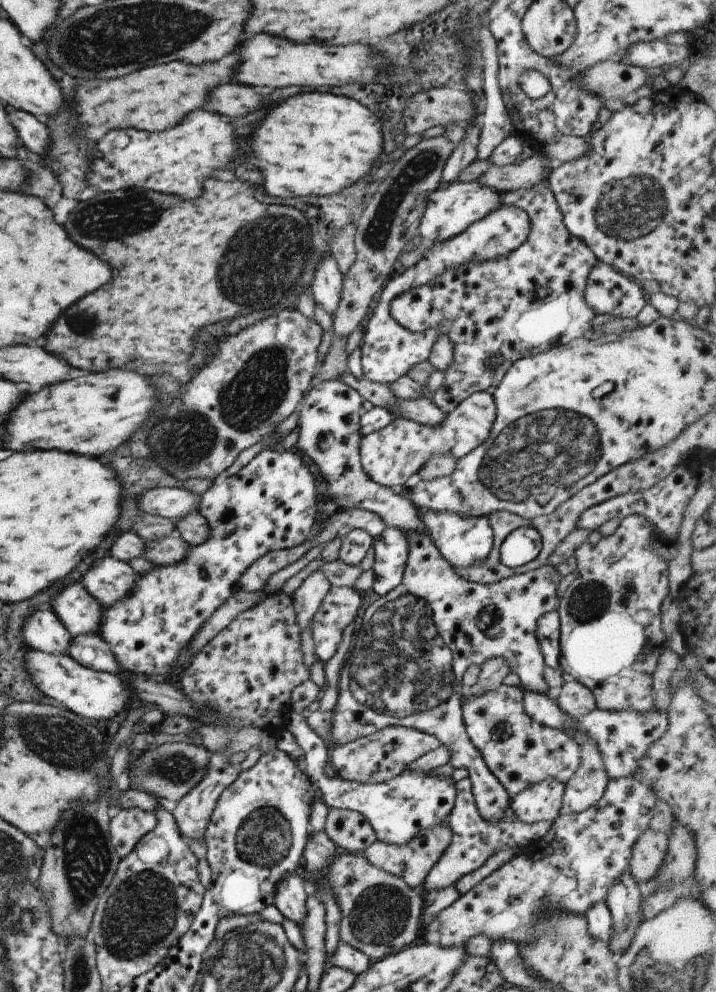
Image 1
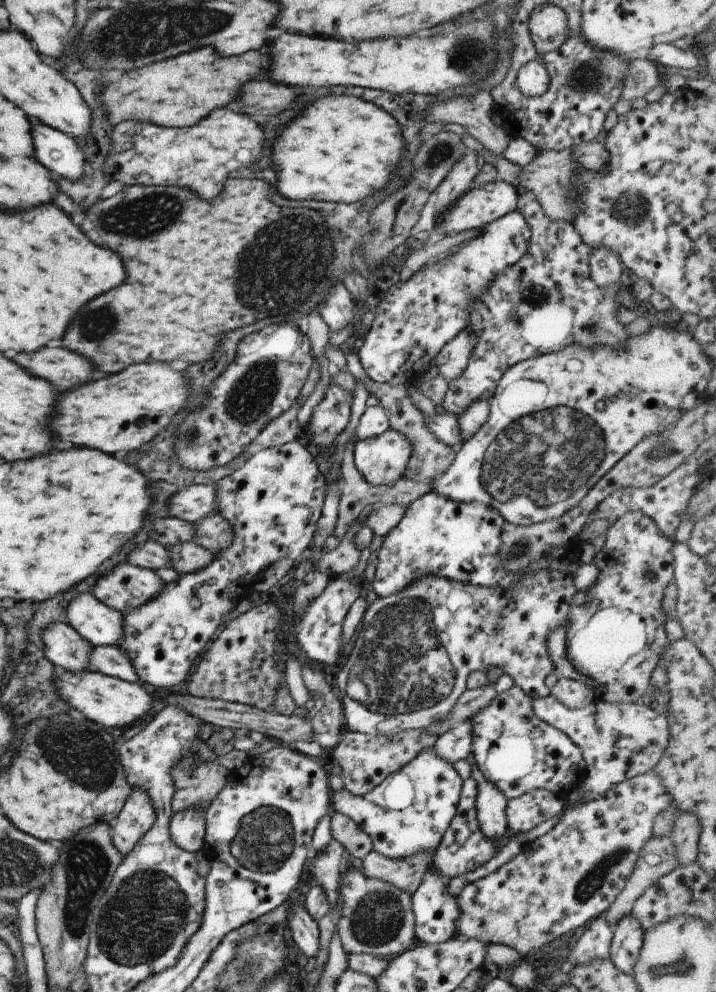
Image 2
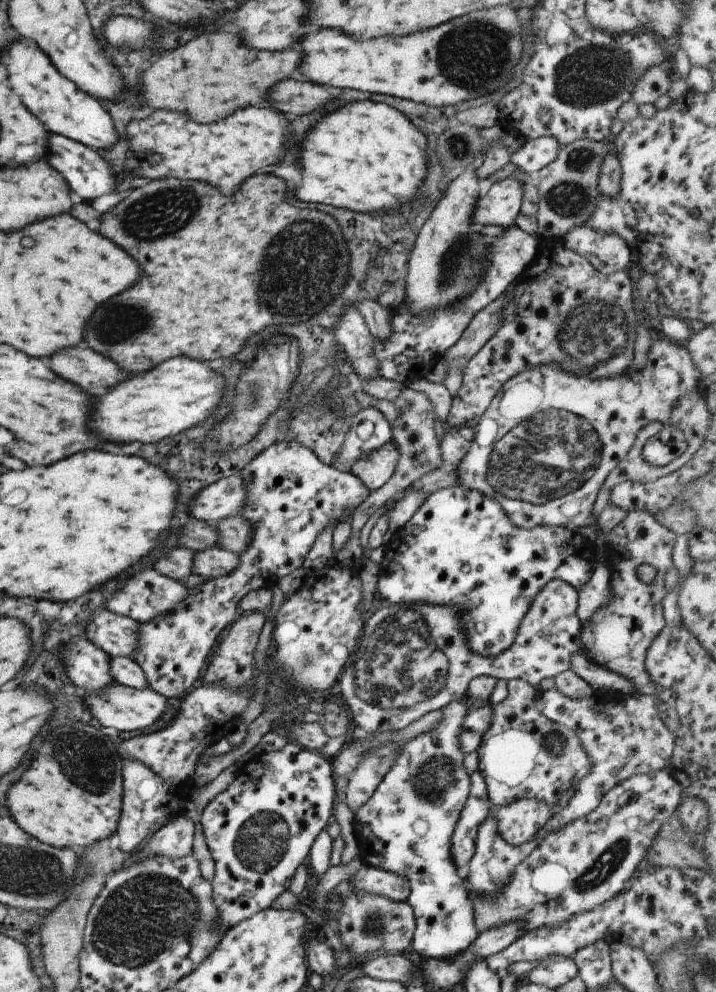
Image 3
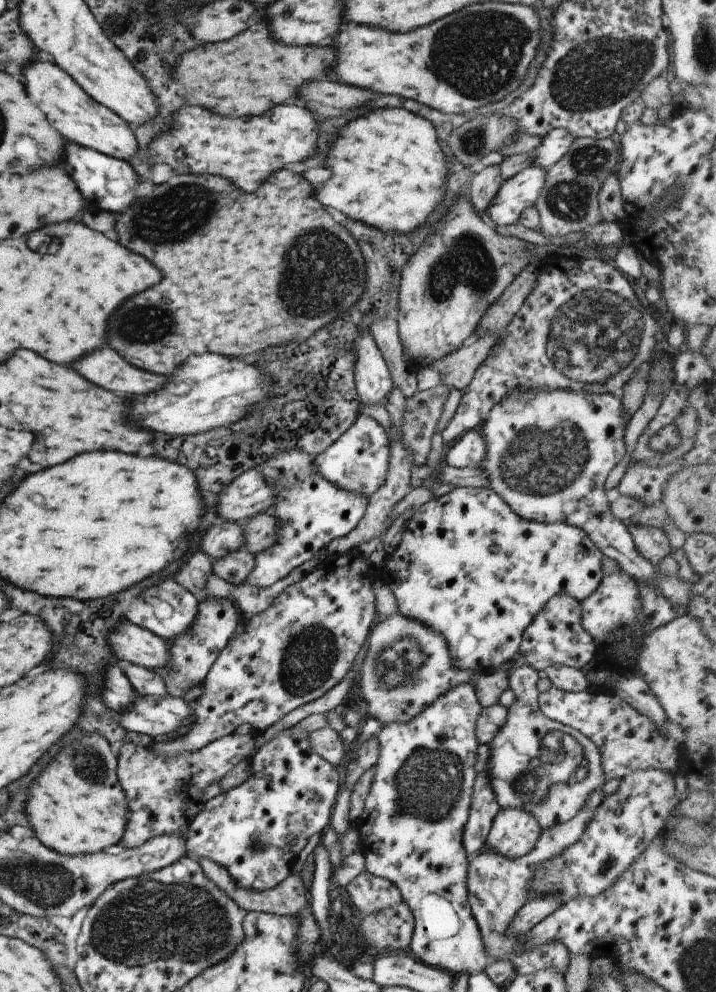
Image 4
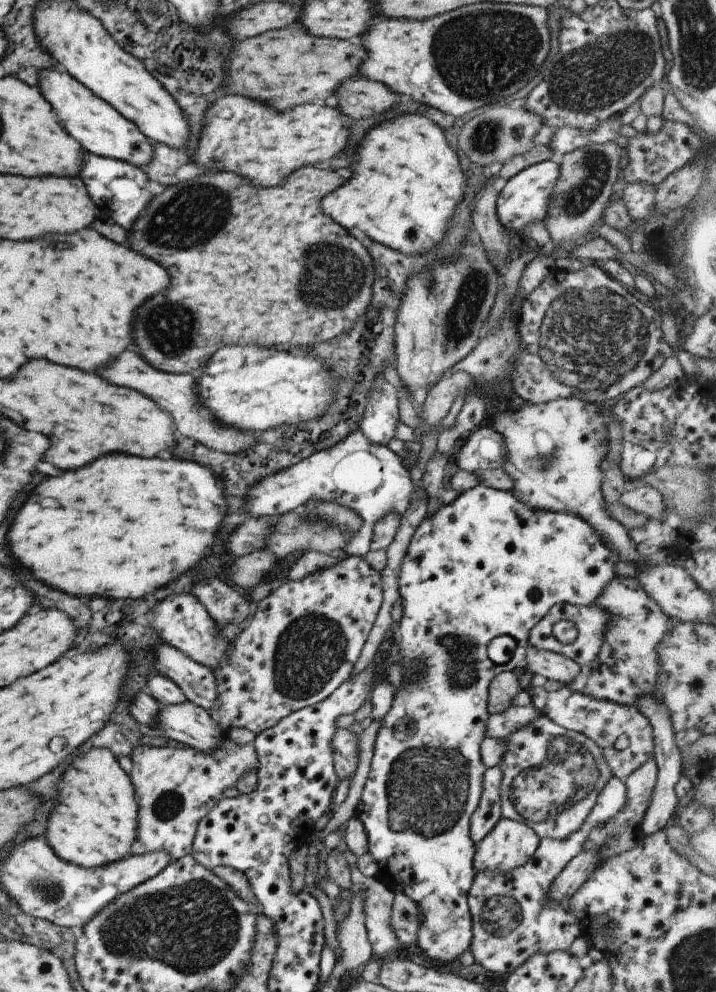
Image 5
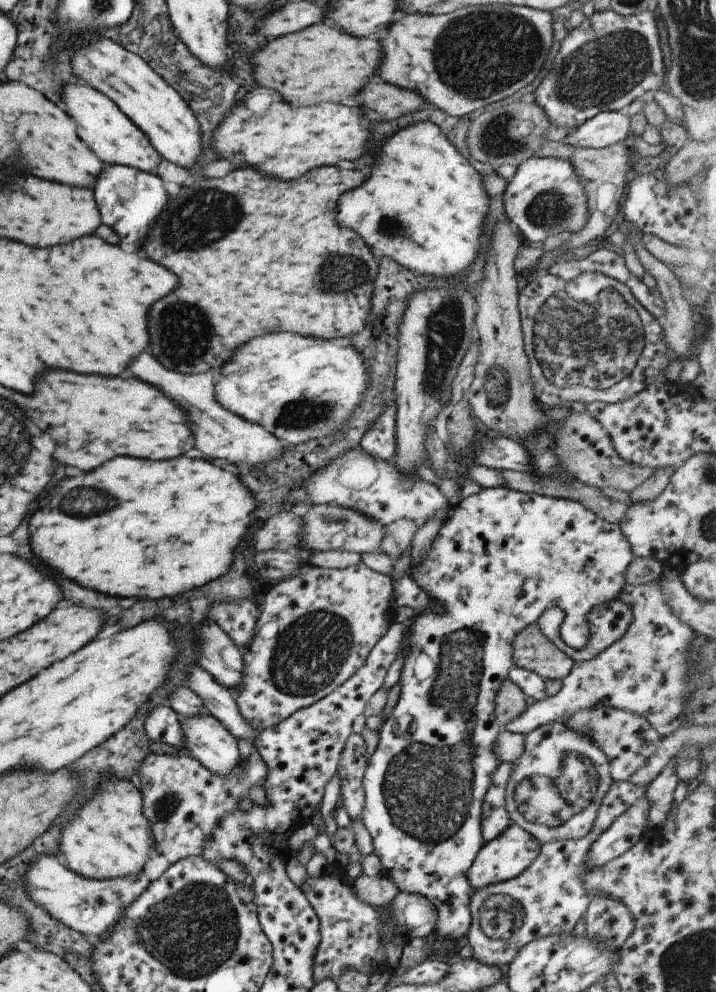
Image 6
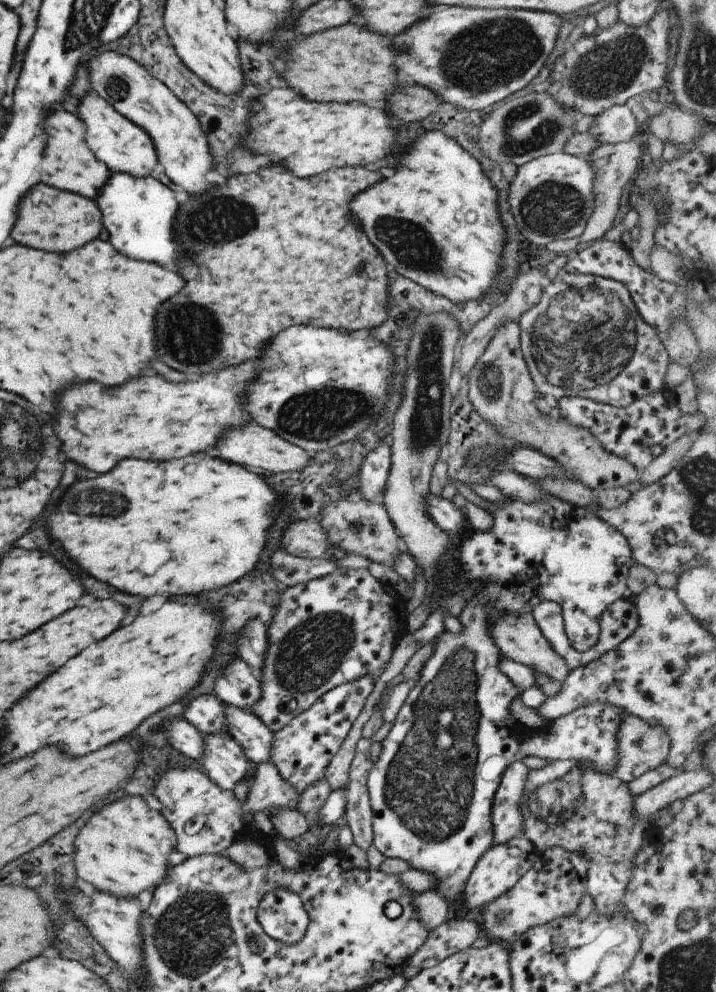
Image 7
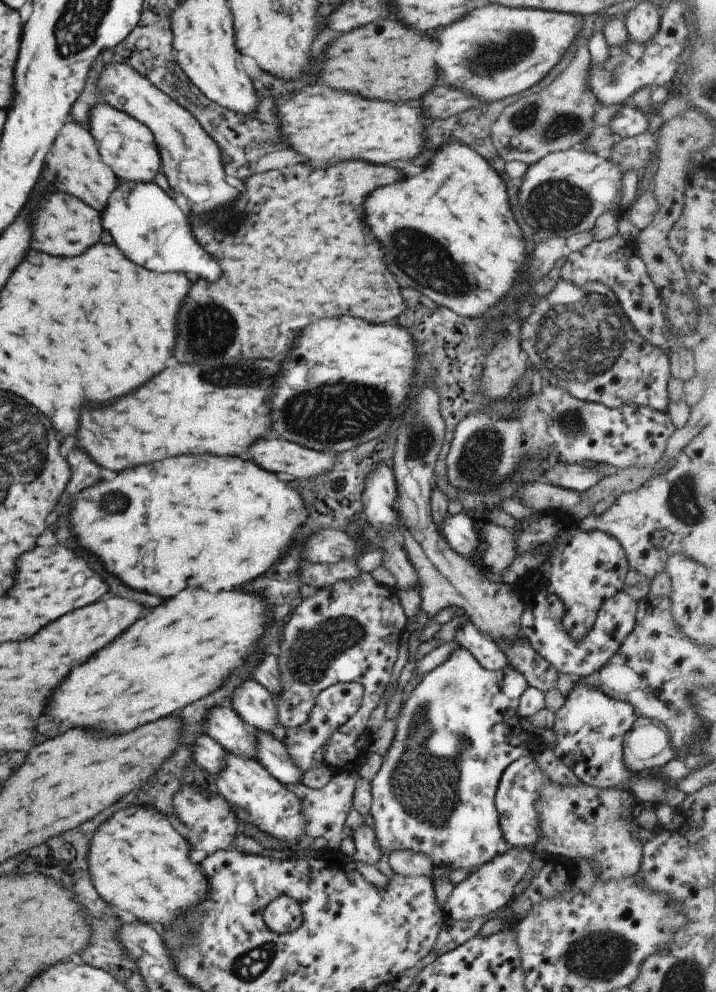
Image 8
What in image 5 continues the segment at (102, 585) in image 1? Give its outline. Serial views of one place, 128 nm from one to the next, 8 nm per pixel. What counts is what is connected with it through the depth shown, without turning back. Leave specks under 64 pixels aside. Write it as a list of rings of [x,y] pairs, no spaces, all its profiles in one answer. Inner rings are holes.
[[[179,592],[163,598],[157,606],[147,614],[147,624],[155,630],[161,641],[179,650],[192,662],[213,670],[217,664],[225,660],[229,642],[221,638],[216,623],[209,617],[205,608],[189,593]]]

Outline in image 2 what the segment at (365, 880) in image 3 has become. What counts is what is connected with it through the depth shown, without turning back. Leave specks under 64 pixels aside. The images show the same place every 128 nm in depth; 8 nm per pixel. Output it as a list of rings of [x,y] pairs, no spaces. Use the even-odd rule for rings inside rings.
[[[370,851],[358,865],[365,878],[381,880],[411,895],[419,886],[421,876],[425,874],[430,861],[429,854],[425,852],[413,854],[413,858],[405,860],[389,860],[377,852]]]

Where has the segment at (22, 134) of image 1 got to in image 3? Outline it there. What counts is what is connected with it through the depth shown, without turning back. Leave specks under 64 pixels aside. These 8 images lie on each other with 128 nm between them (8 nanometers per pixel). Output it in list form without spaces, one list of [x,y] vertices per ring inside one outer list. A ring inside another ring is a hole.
[[[49,133],[48,136],[47,146],[51,148],[51,158],[49,158],[49,152],[47,152],[47,162],[51,162],[51,168],[57,170],[61,178],[64,178],[69,190],[76,192],[83,199],[83,202],[90,203],[98,196],[120,189],[119,182],[115,178],[109,163],[97,150],[58,134]]]

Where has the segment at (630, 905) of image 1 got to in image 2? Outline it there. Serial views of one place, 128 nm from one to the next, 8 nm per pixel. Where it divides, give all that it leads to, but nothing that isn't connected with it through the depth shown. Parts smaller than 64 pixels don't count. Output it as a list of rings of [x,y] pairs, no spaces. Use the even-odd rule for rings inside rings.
[[[629,914],[617,920],[612,928],[609,957],[619,972],[633,976],[633,968],[641,952],[642,936],[641,926]]]

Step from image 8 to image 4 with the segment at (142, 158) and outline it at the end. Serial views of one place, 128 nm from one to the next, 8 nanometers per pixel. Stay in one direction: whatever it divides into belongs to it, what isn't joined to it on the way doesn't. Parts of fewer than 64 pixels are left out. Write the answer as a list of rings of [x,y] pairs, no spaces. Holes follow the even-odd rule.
[[[39,60],[29,62],[21,70],[21,74],[23,74],[23,84],[25,84],[25,76],[27,76],[29,100],[33,100],[33,104],[45,114],[47,122],[59,132],[66,142],[73,142],[78,146],[123,161],[135,156],[137,140],[135,140],[133,130],[130,130],[129,126],[109,108],[94,102],[93,98],[90,98],[73,82],[73,78],[70,78],[69,74],[65,74],[51,62],[39,62]]]

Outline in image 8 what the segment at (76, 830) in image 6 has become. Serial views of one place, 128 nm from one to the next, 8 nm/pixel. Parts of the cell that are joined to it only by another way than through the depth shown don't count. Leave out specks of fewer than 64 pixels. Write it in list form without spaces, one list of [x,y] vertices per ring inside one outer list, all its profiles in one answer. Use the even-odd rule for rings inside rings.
[[[127,806],[119,812],[113,812],[103,824],[99,824],[99,830],[93,832],[87,852],[87,872],[91,886],[107,904],[119,906],[143,922],[149,920],[169,924],[179,912],[188,913],[191,907],[200,905],[208,893],[208,882],[200,873],[198,864],[188,860],[190,851],[185,838],[175,831],[159,811],[153,807]]]

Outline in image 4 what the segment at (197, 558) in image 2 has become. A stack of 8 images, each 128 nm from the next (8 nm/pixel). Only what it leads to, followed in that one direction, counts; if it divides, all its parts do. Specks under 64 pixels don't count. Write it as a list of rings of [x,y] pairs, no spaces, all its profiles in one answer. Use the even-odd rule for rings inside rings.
[[[241,547],[235,552],[230,552],[225,558],[213,559],[211,570],[213,575],[228,584],[239,586],[246,582],[247,574],[253,570],[255,555]]]

